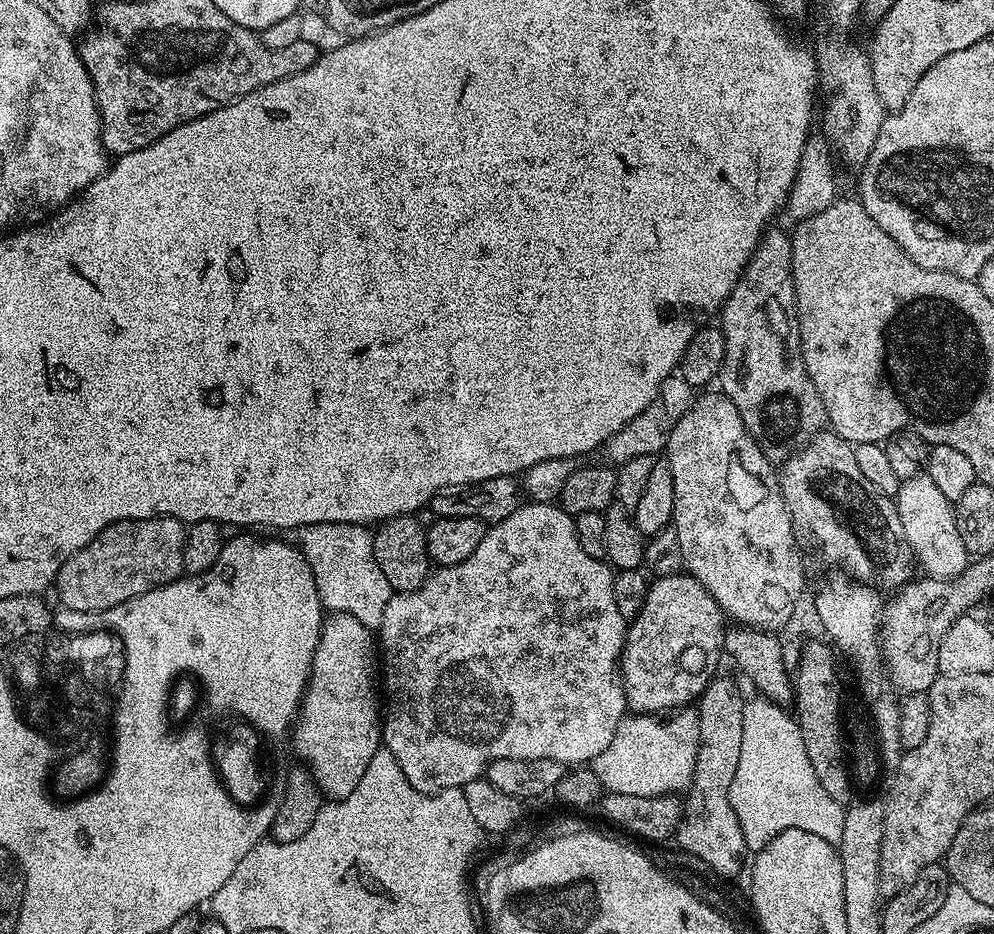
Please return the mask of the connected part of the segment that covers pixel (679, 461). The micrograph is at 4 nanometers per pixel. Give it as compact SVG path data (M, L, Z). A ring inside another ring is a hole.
M715 395L701 400L699 397L670 434L666 459L674 482L671 527L678 534L687 575L706 586L729 621L749 628L780 630L776 628L791 618L804 592L802 552L796 543L791 514L786 510L773 461L764 457L764 451L746 430L738 406L728 396Z

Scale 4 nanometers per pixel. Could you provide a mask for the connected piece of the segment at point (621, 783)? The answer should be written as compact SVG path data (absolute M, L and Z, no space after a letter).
M676 710L661 718L656 714L628 714L614 730L614 738L590 768L600 779L601 789L639 797L671 796L692 785L698 754L698 718L695 711Z

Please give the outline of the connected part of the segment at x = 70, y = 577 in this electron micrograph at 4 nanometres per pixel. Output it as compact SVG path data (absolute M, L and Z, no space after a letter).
M161 516L159 520L114 522L58 570L54 592L60 595L64 608L105 612L130 598L138 598L138 594L174 582L185 575L182 558L185 531L185 525L172 516Z

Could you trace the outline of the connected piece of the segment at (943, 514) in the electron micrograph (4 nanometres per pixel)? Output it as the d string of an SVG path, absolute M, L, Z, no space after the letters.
M921 474L900 482L894 503L898 518L902 521L902 534L906 534L906 542L919 567L921 564L929 577L938 579L954 579L962 575L970 563L970 557L958 534L953 501L948 500L938 486L934 486L927 474Z

